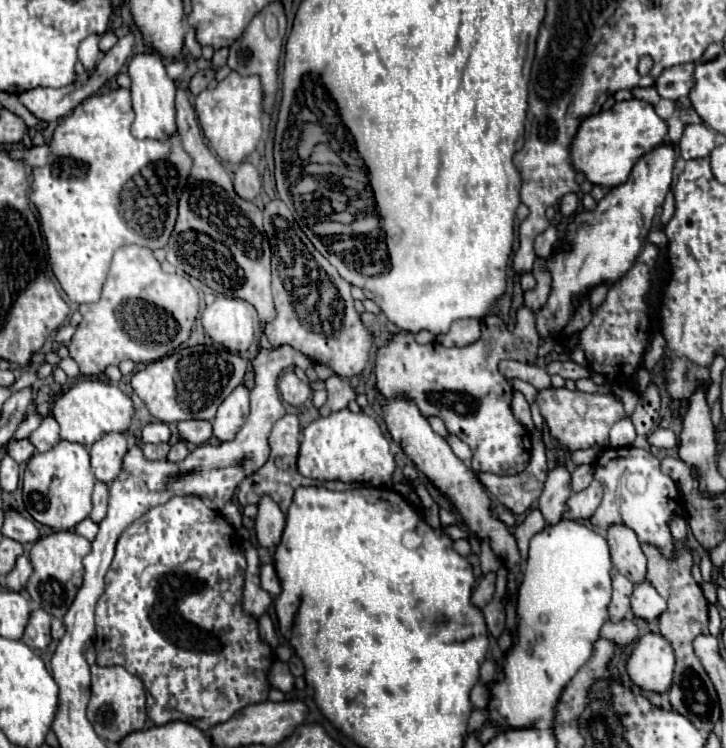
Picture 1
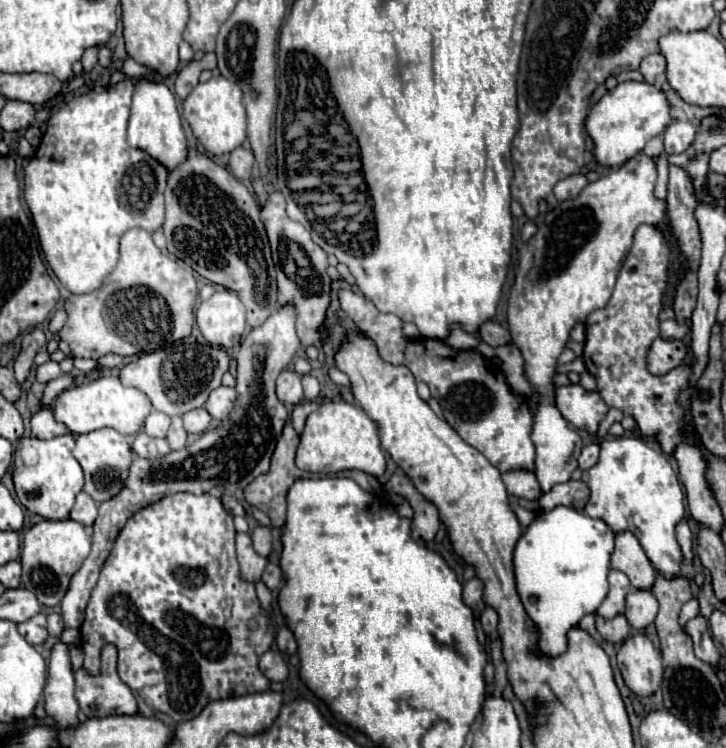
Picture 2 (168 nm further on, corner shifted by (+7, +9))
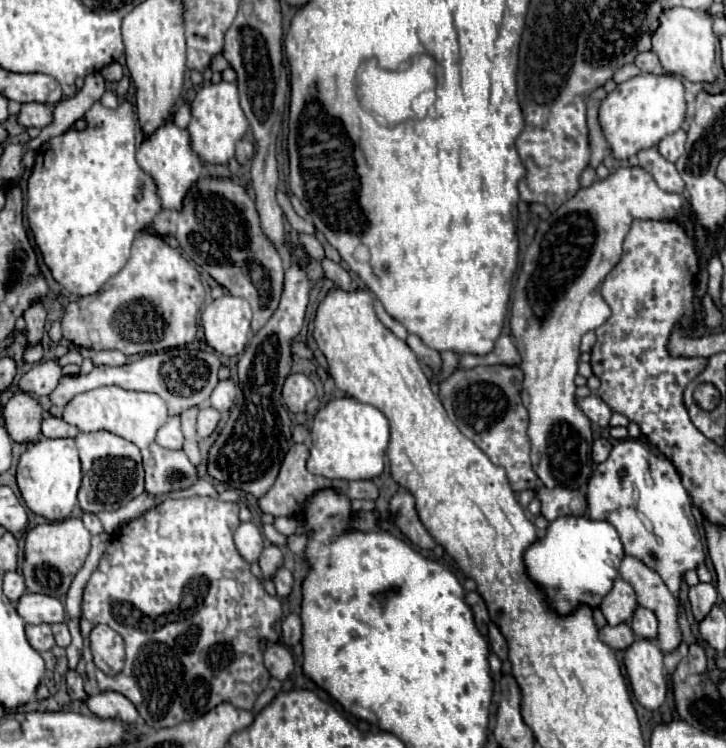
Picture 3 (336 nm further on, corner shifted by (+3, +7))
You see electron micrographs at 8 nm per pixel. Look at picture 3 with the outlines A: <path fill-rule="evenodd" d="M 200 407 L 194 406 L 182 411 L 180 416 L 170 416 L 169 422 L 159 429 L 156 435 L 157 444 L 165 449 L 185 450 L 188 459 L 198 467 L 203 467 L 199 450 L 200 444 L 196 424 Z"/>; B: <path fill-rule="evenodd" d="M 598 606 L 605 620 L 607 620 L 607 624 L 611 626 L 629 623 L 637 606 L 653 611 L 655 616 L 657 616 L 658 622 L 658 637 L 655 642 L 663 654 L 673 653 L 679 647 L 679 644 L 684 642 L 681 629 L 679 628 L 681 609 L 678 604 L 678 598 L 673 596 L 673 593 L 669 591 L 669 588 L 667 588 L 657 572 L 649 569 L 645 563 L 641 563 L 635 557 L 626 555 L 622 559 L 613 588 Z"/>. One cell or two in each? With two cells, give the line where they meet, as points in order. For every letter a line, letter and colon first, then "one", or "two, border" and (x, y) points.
A: two, border (180, 416), (179, 422), (184, 437), (184, 449)
B: two, border (618, 576), (634, 590), (638, 605)

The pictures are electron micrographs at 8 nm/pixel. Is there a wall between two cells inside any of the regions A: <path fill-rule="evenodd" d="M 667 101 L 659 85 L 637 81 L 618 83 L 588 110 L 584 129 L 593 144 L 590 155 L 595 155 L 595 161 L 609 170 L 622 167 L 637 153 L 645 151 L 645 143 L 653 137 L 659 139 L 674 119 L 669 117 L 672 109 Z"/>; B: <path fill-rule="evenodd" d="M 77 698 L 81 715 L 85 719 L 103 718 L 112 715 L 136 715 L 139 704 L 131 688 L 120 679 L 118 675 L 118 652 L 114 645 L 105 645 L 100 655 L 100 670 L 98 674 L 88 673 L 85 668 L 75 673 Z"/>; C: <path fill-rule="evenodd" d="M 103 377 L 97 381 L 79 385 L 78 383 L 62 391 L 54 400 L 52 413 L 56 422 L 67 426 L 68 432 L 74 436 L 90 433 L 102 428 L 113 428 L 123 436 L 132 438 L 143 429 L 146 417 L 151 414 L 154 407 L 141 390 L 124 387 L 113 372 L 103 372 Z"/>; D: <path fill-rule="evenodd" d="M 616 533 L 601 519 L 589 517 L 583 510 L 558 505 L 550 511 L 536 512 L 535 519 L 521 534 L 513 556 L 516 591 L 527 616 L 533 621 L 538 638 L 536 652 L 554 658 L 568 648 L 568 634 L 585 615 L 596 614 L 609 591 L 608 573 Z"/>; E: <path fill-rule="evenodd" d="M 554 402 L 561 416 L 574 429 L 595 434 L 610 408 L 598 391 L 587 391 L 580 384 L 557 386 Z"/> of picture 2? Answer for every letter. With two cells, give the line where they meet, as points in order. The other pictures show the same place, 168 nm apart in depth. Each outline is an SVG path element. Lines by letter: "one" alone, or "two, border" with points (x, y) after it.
A: one
B: one
C: one
D: one
E: one

